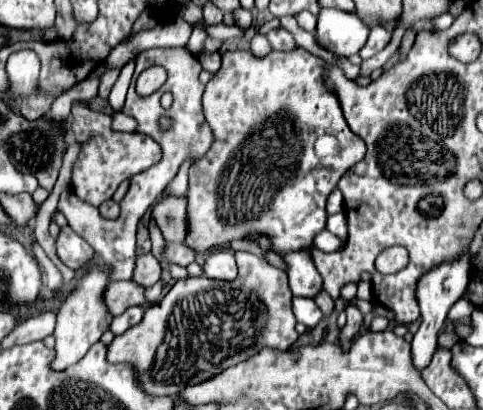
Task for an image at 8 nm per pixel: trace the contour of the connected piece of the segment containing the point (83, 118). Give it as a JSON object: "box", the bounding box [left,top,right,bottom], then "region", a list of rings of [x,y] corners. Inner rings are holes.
{"box":[70,102,160,206],"region":[[[74,102],[72,118],[72,132],[76,136],[76,142],[80,144],[80,154],[72,166],[70,186],[78,198],[92,206],[100,206],[104,200],[112,198],[122,180],[148,170],[154,162],[160,160],[160,148],[150,136],[142,132],[116,132],[110,126],[102,126],[112,124],[112,116],[104,112],[90,110],[86,104]]]}

